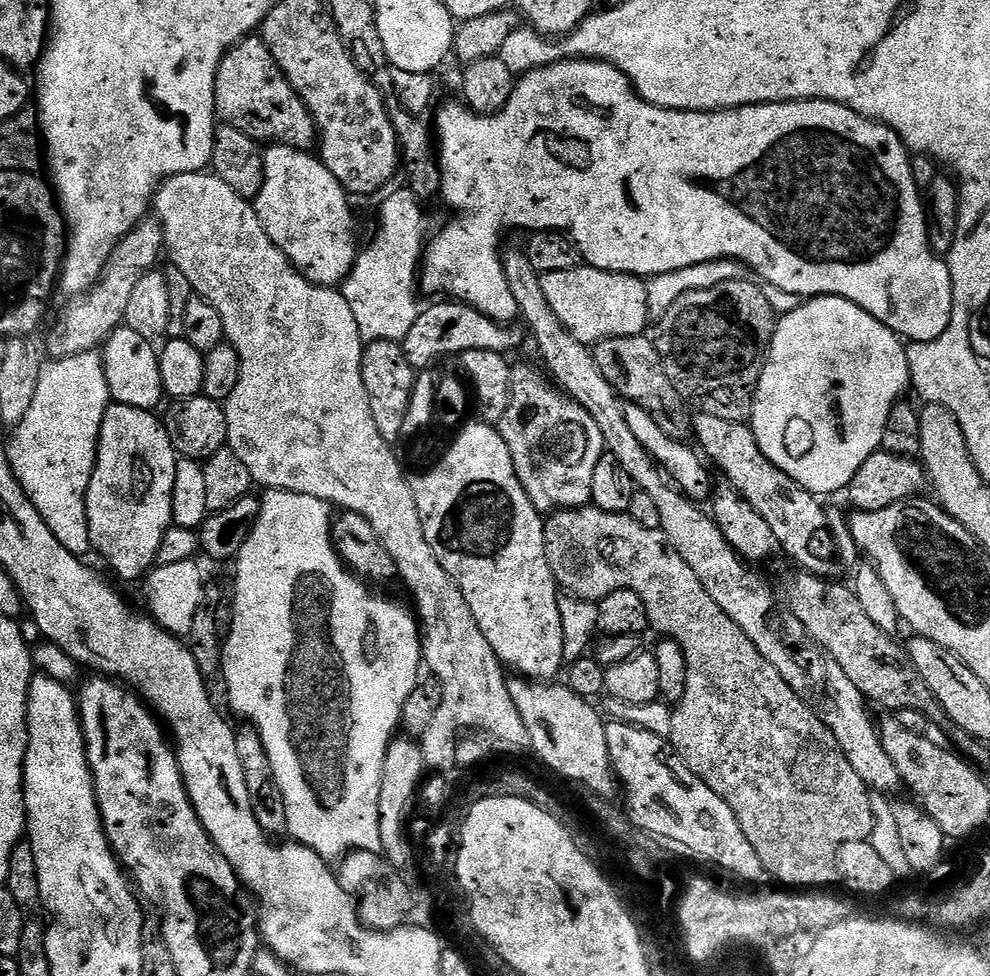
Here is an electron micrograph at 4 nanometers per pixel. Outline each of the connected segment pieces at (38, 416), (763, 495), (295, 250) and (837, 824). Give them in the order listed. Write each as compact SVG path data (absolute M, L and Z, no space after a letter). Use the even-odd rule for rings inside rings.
M99 351L78 353L72 357L62 357L60 359L49 359L45 363L44 369L40 371L38 391L34 393L34 402L30 402L30 410L26 410L26 414L21 418L20 423L11 429L9 436L12 437L6 441L8 461L18 478L18 482L22 486L22 490L26 490L26 494L30 498L30 502L34 502L38 514L42 514L42 518L46 522L46 526L50 526L54 538L58 538L58 542L62 542L62 546L66 546L66 550L70 550L75 556L81 558L87 557L87 552L91 553L93 551L93 546L90 542L90 530L88 529L88 515L86 514L86 494L90 486L92 471L96 465L96 443L100 440L102 418L106 414L109 403L110 397L108 387L106 386L106 374L104 373L104 358Z
M697 411L692 416L692 431L694 440L697 440L695 443L702 449L703 455L724 471L723 479L729 480L740 491L742 498L746 498L746 502L750 502L750 506L754 506L754 510L766 518L770 530L774 530L774 538L778 538L780 552L788 555L797 564L797 569L811 572L813 576L831 577L832 567L838 564L838 555L835 538L828 527L825 505L820 505L823 503L817 497L794 482L790 474L778 470L778 466L774 466L774 462L762 454L758 438L754 438L751 427L747 423L726 422L726 418ZM800 516L817 524L816 532L821 536L820 541L808 540L807 534L800 532ZM807 552L812 553L807 556Z
M274 144L263 149L264 181L262 190L256 195L254 207L258 222L266 230L270 242L278 246L293 266L311 282L323 288L340 286L350 274L356 262L356 224L352 221L352 208L348 205L349 193L326 170L326 166L311 151L291 148L285 144Z
M595 506L562 508L551 513L544 521L544 545L546 546L546 558L550 562L550 570L556 576L557 585L569 597L598 602L602 598L614 594L614 590L634 590L634 594L638 594L638 598L642 598L642 602L646 602L646 614L651 631L661 632L659 634L661 637L676 640L678 646L682 646L688 667L686 670L686 694L680 699L679 704L672 708L670 743L682 758L682 762L686 762L688 769L698 778L702 778L702 782L706 782L706 786L710 786L710 790L714 790L714 794L718 794L718 798L722 798L726 802L726 806L730 806L734 810L734 814L738 818L738 826L742 826L742 834L746 834L746 838L750 838L750 846L754 846L754 850L758 850L758 858L762 858L765 873L769 877L771 875L777 876L784 884L837 883L838 861L842 846L846 846L850 842L868 840L872 835L876 825L874 810L872 809L873 793L868 784L862 782L862 778L858 778L858 774L854 771L854 766L850 766L850 758L846 758L838 738L822 722L820 715L785 682L782 674L778 674L778 670L774 670L774 666L770 666L770 662L766 662L766 658L762 658L762 654L758 654L758 646L754 646L754 642L750 642L750 638L746 638L746 634L726 615L722 606L718 606L718 602L714 602L714 598L710 598L710 594L706 594L706 586L702 586L702 582L698 582L698 574L694 574L694 570L690 570L690 566L686 566L682 554L678 554L678 550L674 550L674 546L670 546L666 534L661 532L659 528L647 528L642 526L642 522L634 522L632 516L623 512L607 512Z

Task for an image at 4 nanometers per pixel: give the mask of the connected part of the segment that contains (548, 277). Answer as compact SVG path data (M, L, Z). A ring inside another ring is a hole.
M591 266L558 270L554 274L543 274L542 294L546 294L550 310L558 314L558 322L562 322L578 342L589 346L611 336L641 335L650 323L647 283L625 272L607 272Z

